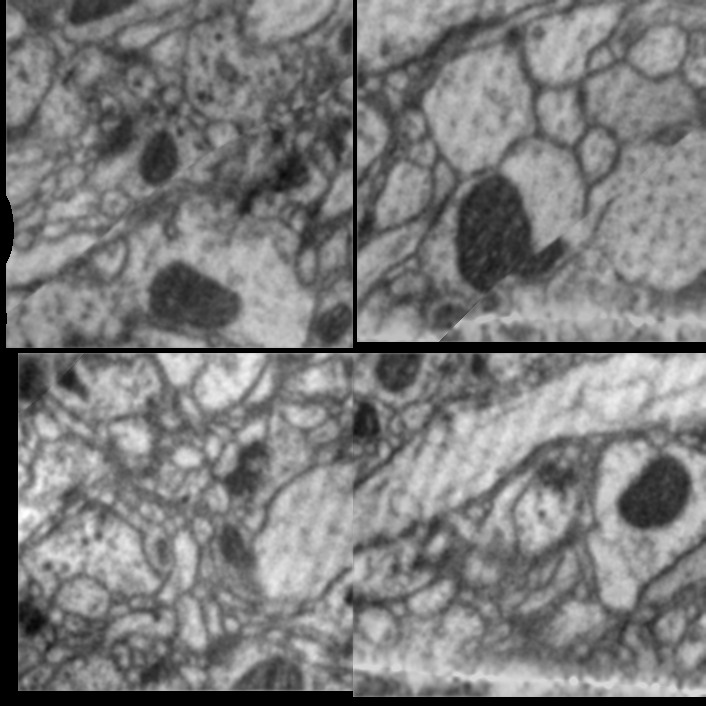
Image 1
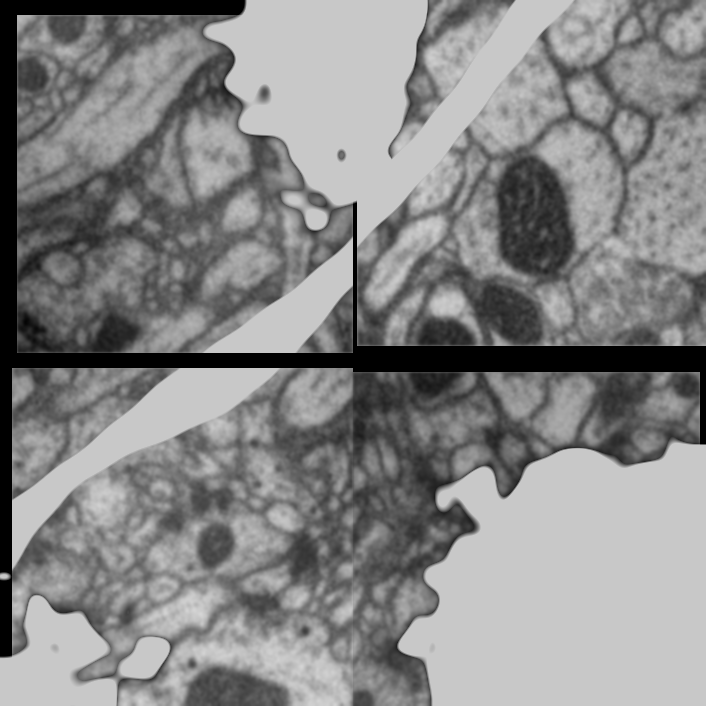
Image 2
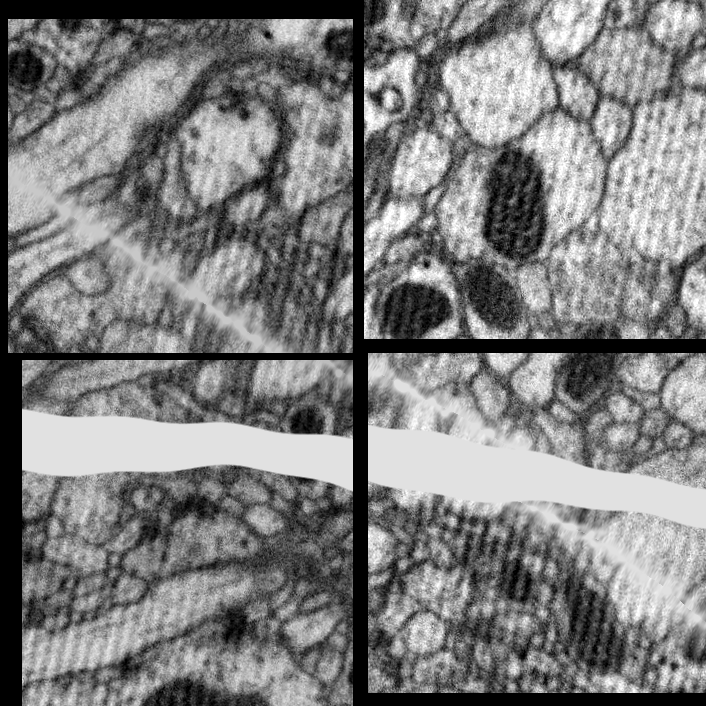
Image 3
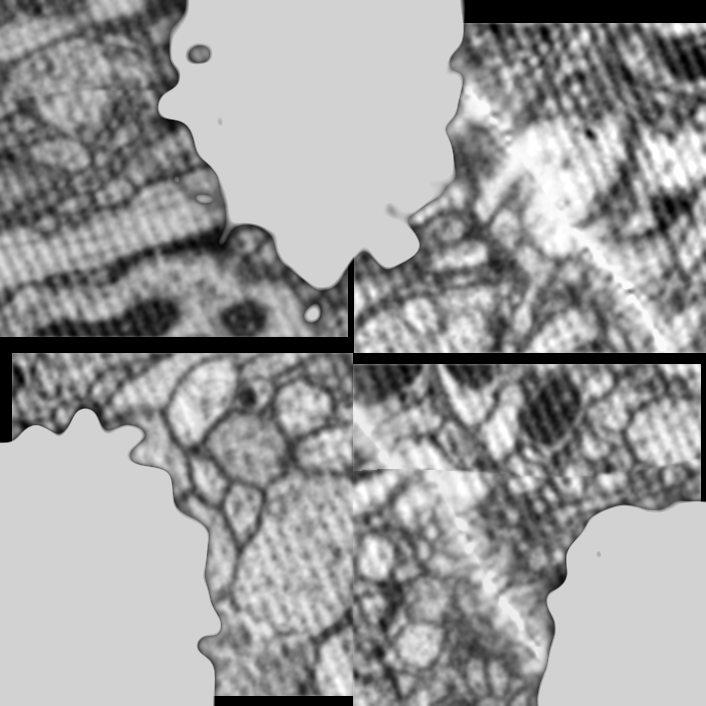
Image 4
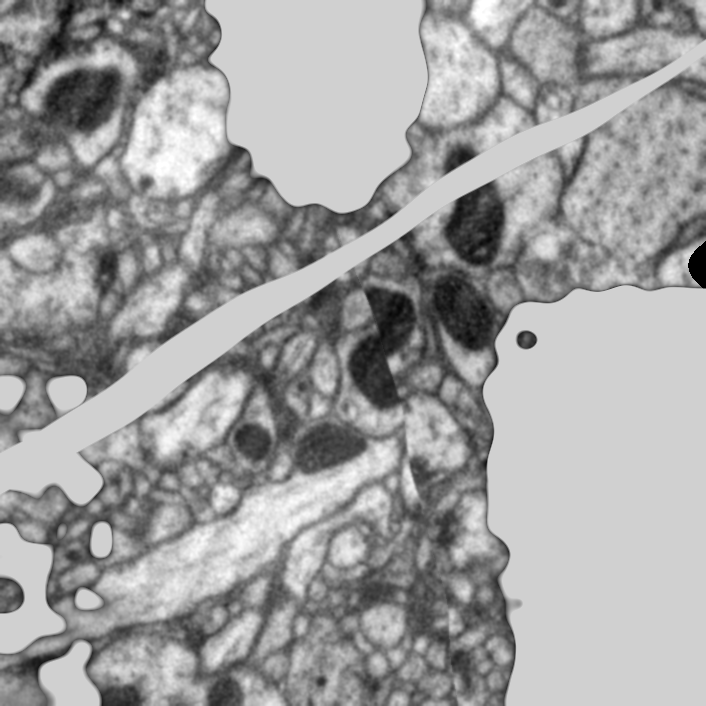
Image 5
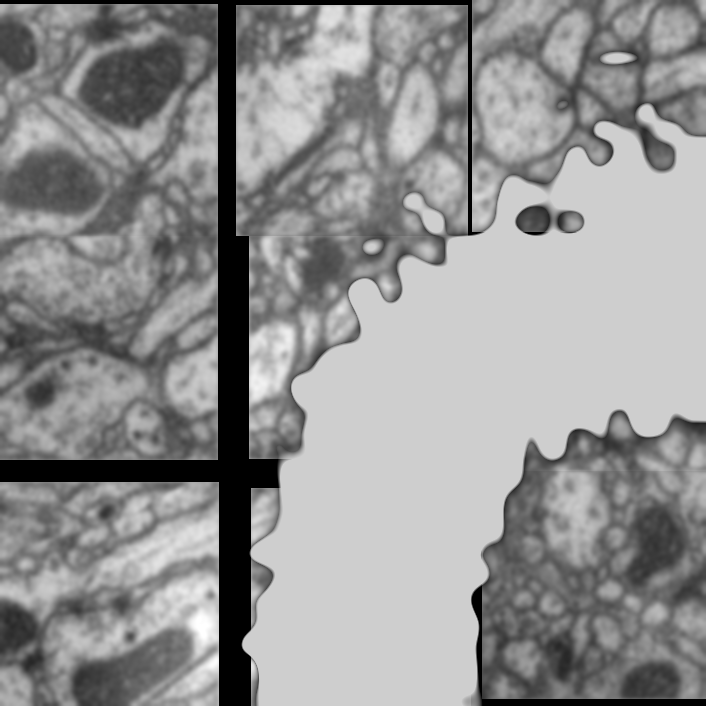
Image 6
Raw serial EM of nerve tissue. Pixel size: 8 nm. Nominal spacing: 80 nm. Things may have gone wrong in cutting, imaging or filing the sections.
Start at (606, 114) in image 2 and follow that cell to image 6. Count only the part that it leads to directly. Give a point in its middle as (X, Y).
(590, 114)

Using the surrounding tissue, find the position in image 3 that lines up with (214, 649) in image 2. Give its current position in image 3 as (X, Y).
(181, 654)

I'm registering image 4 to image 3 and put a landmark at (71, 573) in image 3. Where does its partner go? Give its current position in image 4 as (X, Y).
(60, 173)

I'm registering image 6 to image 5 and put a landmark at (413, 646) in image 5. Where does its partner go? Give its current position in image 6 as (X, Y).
(506, 582)

